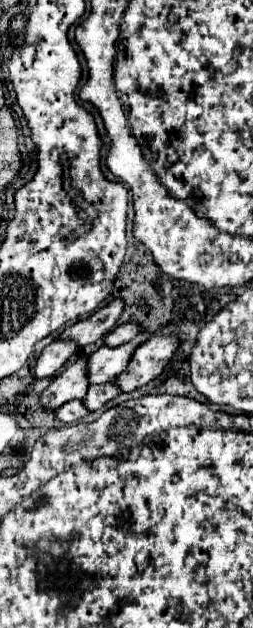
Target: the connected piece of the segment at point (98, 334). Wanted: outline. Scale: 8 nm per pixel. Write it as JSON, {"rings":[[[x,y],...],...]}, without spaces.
{"rings":[[[112,300],[110,304],[106,304],[104,308],[96,310],[92,316],[78,320],[74,326],[68,326],[60,338],[62,340],[74,340],[78,350],[100,340],[104,334],[110,332],[110,328],[116,326],[118,316],[122,314],[122,300]]]}

